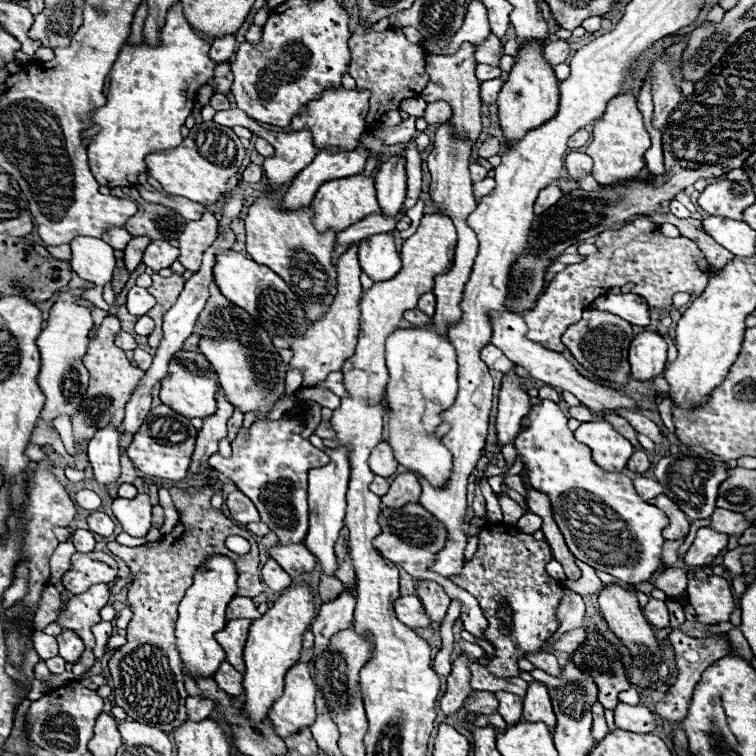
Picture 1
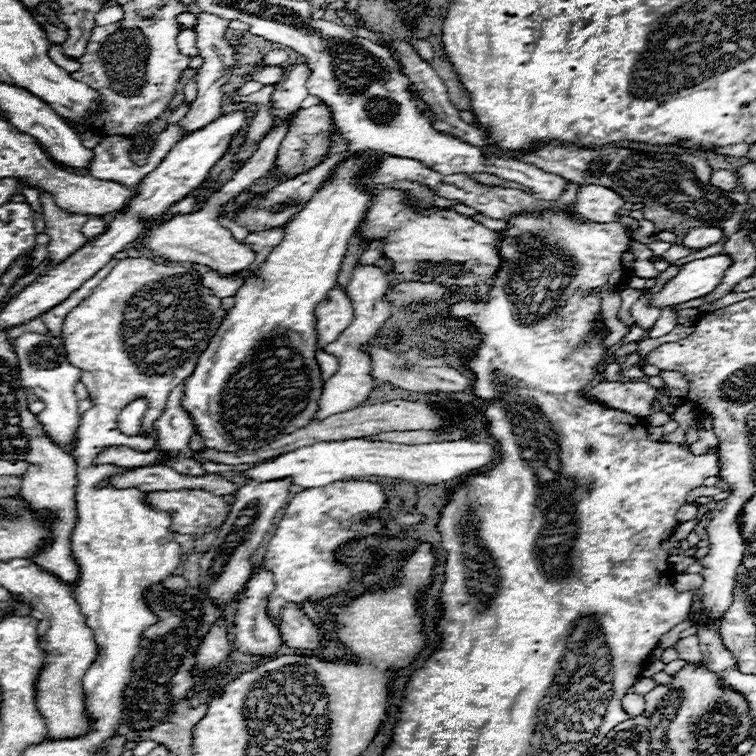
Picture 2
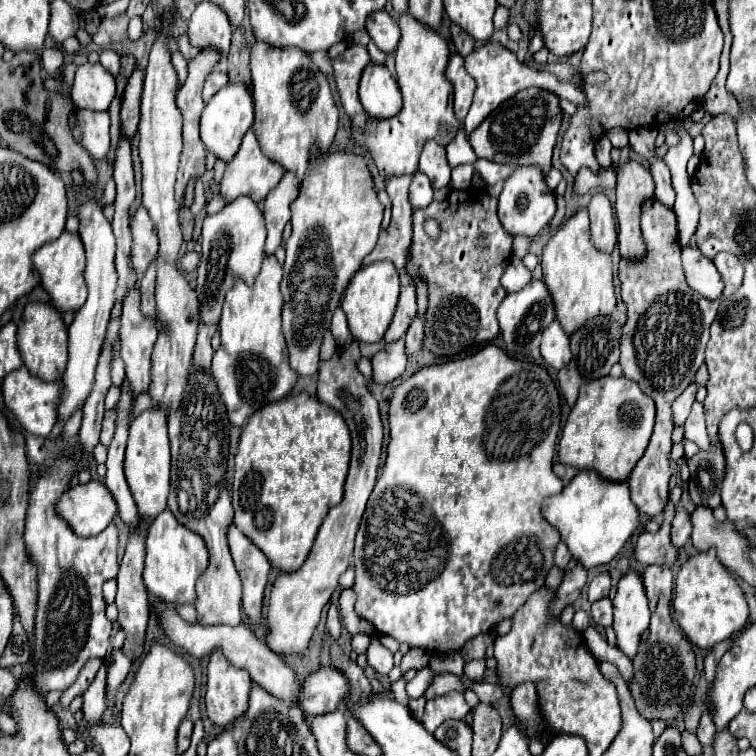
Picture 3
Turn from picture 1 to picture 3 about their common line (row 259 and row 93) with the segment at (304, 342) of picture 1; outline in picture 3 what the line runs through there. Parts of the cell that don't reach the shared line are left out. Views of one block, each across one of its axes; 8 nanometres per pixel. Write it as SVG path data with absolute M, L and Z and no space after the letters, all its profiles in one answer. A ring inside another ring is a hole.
M348 46L346 52L338 58L332 60L334 64L334 78L336 78L336 88L340 94L340 100L344 104L344 110L350 118L356 114L362 114L364 108L358 100L358 84L364 68L372 62L368 50L364 46Z

